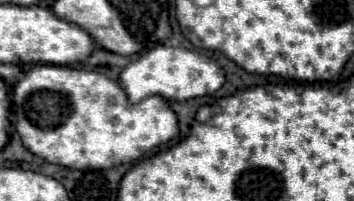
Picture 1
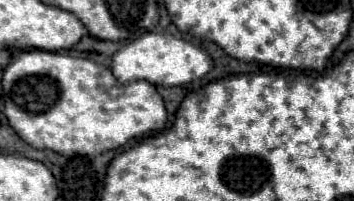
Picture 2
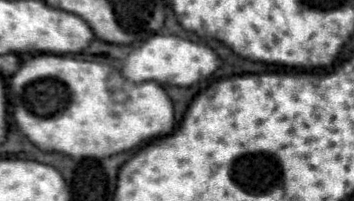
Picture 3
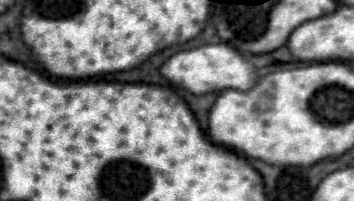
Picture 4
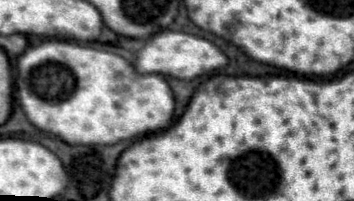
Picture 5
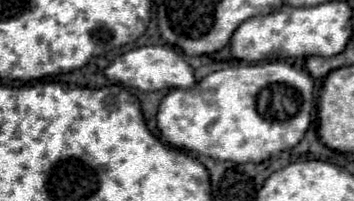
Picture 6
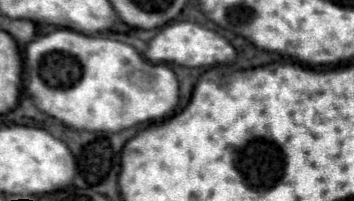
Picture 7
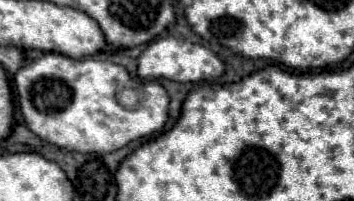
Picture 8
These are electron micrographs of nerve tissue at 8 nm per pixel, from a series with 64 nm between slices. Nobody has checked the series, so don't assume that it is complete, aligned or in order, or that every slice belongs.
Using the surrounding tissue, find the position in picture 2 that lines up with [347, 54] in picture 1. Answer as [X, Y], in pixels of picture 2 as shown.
[333, 42]

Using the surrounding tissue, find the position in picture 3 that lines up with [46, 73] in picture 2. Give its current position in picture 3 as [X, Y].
[53, 77]

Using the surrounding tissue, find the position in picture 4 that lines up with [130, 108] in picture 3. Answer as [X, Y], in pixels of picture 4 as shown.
[253, 116]

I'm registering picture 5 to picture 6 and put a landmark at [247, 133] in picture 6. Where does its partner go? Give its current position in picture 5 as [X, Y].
[83, 114]

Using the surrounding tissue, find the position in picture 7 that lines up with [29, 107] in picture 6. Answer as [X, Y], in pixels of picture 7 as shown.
[306, 91]

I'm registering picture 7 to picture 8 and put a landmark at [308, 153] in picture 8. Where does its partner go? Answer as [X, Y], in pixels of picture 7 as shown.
[315, 148]

